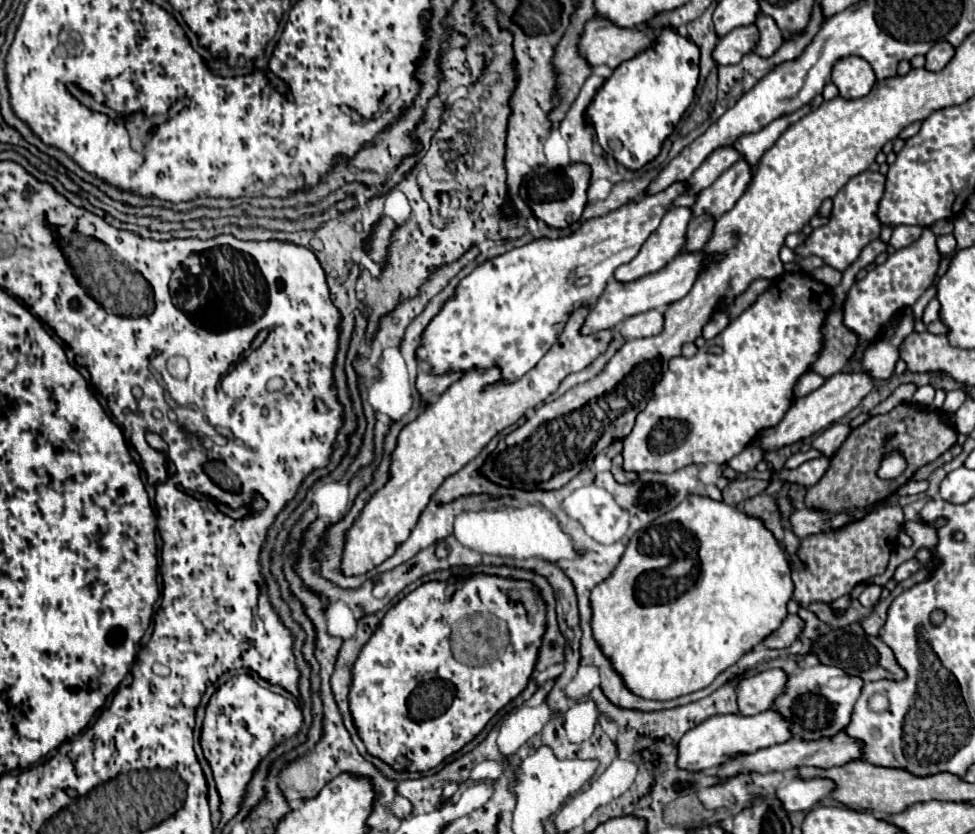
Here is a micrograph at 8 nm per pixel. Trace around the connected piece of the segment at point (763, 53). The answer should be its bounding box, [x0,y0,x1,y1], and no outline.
[754,13,782,57]

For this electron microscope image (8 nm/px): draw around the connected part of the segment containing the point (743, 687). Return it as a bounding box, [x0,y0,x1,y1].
[736,669,786,715]

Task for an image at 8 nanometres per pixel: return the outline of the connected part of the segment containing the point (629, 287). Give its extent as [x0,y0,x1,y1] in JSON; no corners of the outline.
[580,253,704,335]

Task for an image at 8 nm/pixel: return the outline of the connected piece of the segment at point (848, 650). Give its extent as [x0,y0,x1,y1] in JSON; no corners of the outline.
[812,623,904,681]

